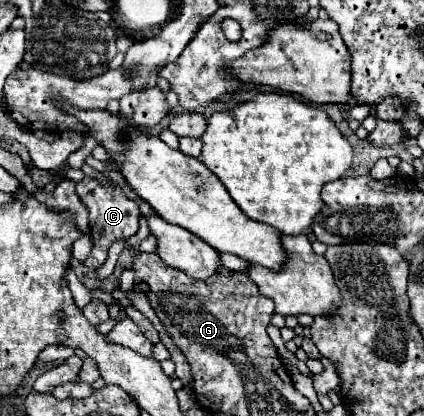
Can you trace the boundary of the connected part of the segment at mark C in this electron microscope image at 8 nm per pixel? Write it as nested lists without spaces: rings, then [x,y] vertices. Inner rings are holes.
[[[85,177],[81,183],[77,183],[77,195],[89,209],[89,227],[91,227],[91,239],[93,239],[93,249],[91,249],[89,257],[85,259],[85,265],[97,269],[105,263],[107,249],[111,247],[111,243],[115,239],[121,239],[121,237],[127,239],[137,233],[141,211],[139,211],[137,203],[127,199],[119,187],[115,187],[115,185],[103,187],[101,183],[97,183],[95,179],[89,179],[89,177]]]

